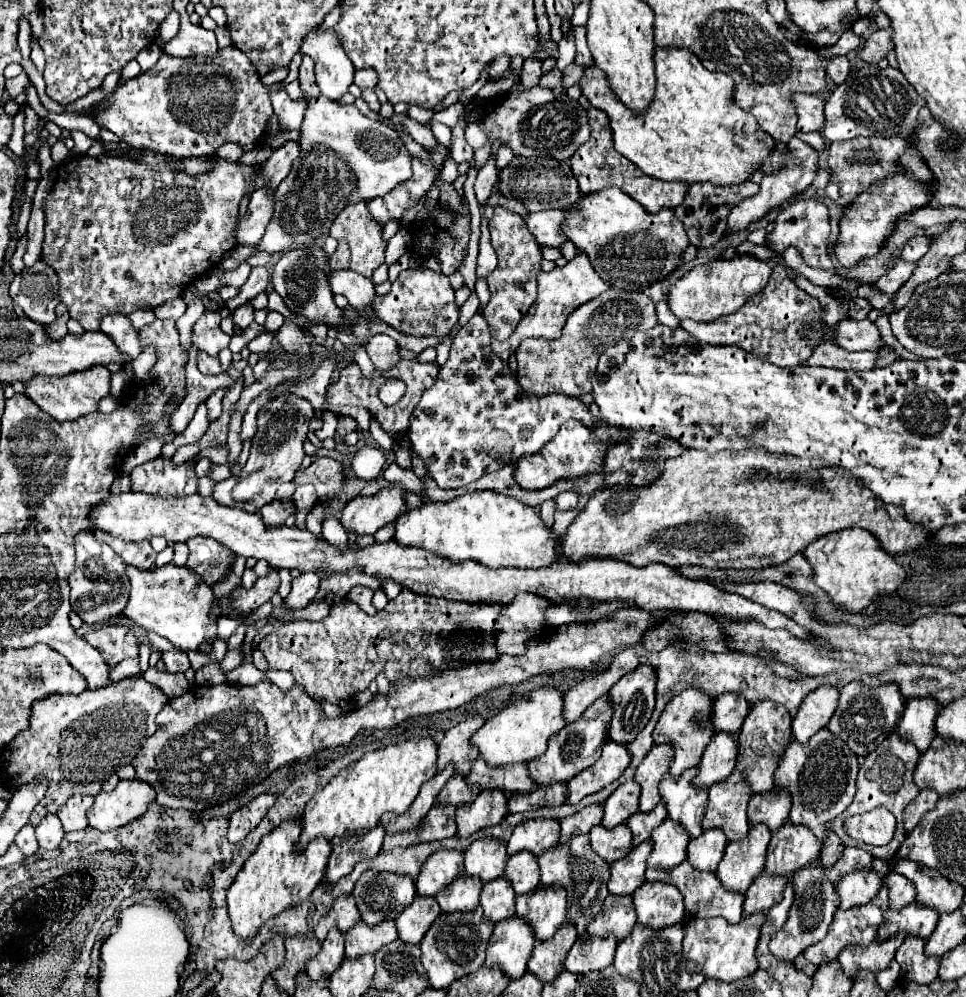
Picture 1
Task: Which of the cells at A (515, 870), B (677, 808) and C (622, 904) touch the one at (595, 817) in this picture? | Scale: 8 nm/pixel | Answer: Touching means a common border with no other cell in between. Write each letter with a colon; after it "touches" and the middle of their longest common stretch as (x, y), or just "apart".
A: apart
B: apart
C: apart

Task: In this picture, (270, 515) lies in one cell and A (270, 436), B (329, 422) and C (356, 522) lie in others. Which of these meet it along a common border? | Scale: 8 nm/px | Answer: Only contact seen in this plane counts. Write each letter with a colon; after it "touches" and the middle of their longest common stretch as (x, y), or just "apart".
A: touches (266, 504)
B: apart
C: apart

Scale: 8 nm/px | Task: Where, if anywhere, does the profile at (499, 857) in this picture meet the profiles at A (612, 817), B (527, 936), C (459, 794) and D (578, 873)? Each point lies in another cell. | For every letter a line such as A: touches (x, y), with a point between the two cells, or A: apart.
A: apart
B: apart
C: apart
D: apart

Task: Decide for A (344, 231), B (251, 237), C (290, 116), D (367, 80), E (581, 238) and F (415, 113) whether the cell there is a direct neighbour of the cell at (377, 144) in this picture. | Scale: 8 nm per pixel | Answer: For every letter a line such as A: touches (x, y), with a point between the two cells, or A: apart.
A: touches (341, 211)
B: touches (269, 221)
C: touches (298, 99)
D: apart
E: apart
F: apart

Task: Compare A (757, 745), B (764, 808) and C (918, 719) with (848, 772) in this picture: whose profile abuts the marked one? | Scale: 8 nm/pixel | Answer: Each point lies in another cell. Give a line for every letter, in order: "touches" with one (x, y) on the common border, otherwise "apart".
A: touches (779, 763)
B: touches (790, 799)
C: apart

